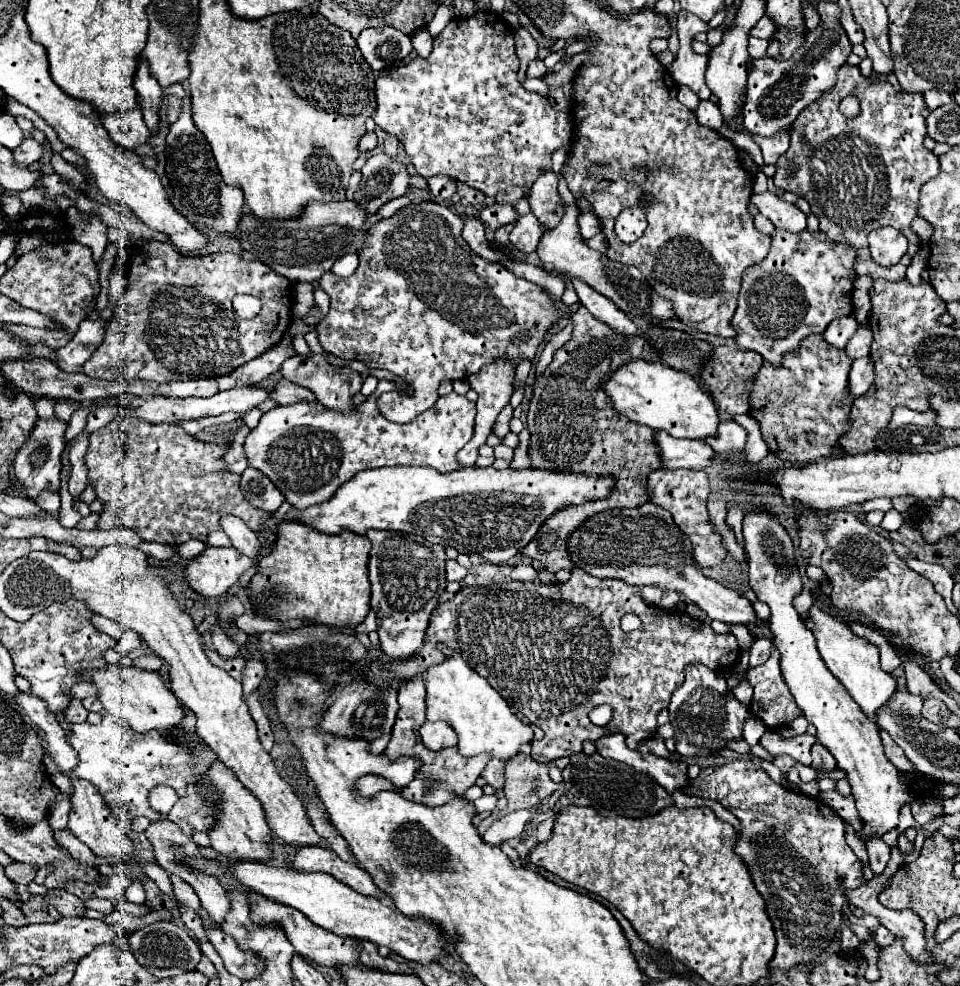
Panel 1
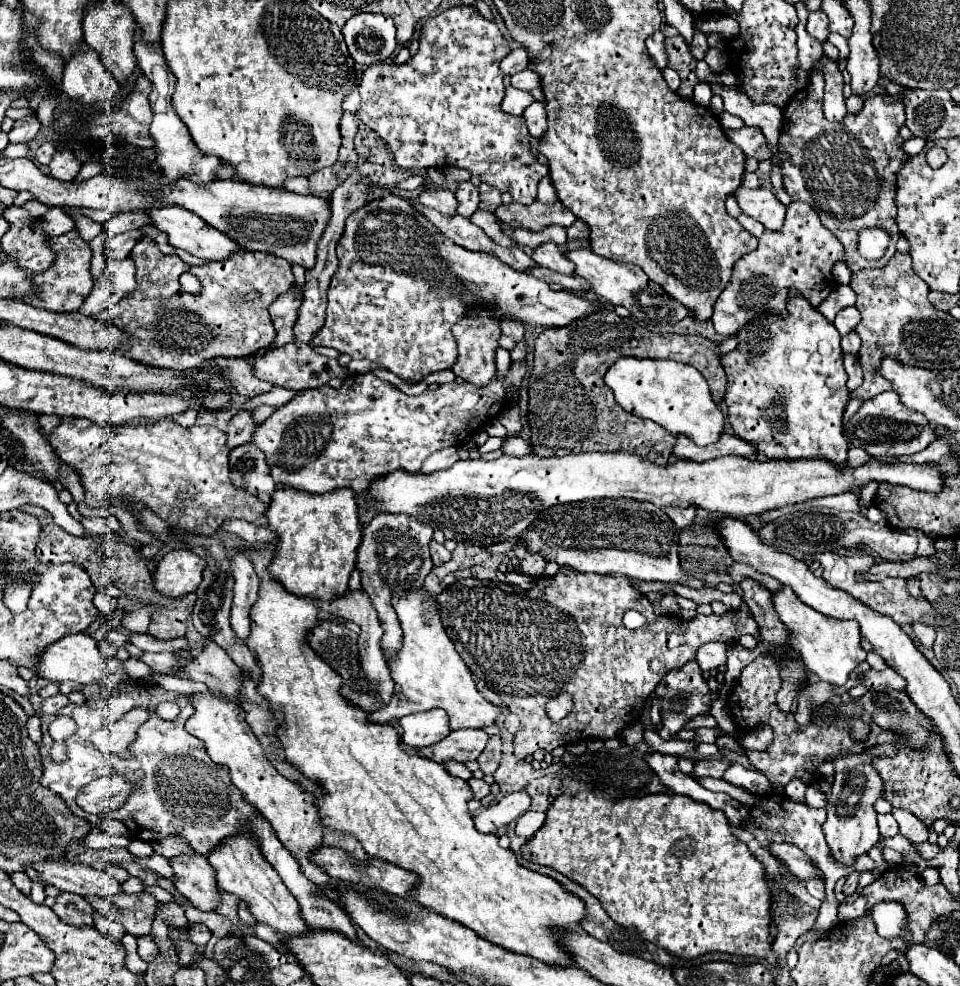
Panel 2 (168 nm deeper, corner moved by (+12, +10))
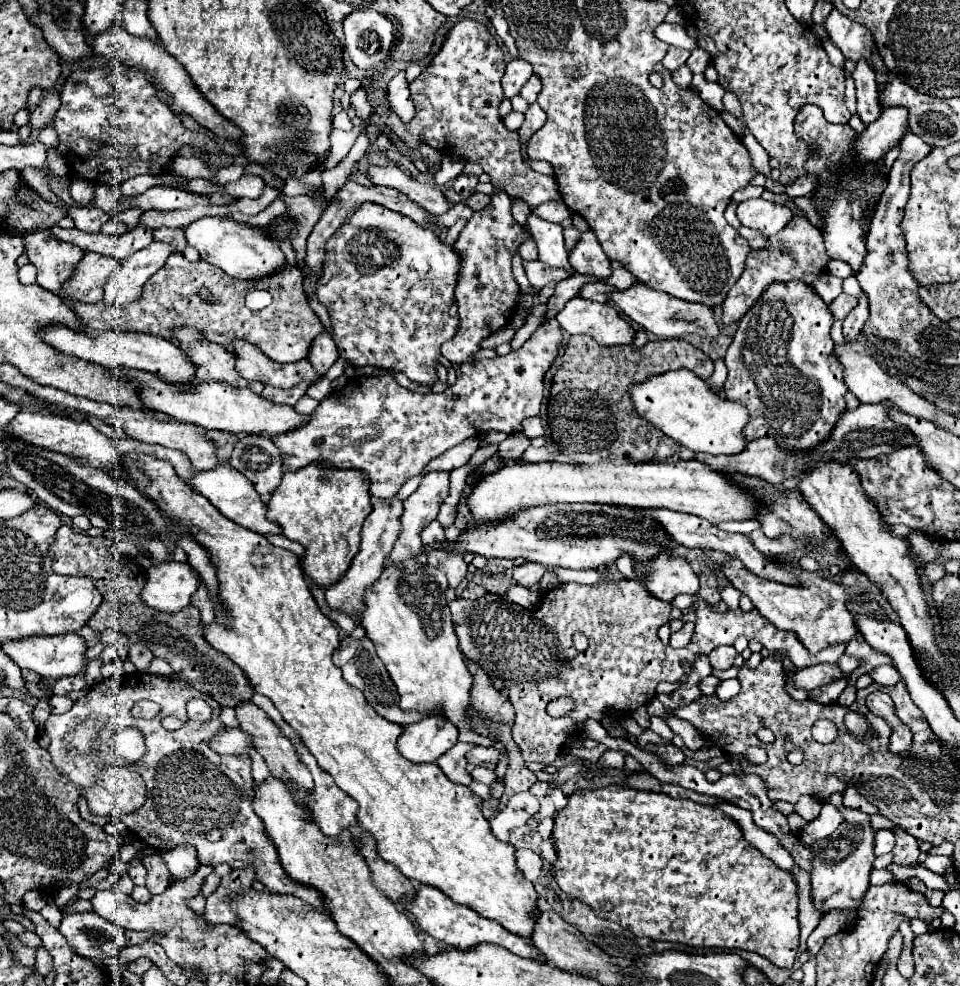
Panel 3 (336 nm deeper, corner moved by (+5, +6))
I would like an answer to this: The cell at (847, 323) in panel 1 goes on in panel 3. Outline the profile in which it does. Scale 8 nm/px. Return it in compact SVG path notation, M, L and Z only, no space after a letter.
M839 294L839 298L829 304L829 312L833 314L835 320L843 320L855 306L857 306L857 298L847 296L847 294Z

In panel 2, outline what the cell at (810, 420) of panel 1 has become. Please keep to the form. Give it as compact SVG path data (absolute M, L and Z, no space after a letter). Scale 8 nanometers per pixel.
M788 290L786 310L786 318L766 312L746 322L746 326L736 332L736 350L720 358L728 376L724 396L728 422L738 438L746 438L746 442L754 444L768 460L824 458L836 468L844 468L848 442L842 434L842 414L850 400L850 392L846 388L846 370L842 366L840 334L814 306L810 306L810 302L806 302L806 298L802 298L802 294L798 294L798 290Z

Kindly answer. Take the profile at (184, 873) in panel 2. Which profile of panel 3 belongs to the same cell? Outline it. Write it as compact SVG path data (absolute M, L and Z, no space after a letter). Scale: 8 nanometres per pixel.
M177 846L173 850L161 852L161 856L173 878L189 878L189 874L193 874L193 870L199 866L199 858L193 846Z

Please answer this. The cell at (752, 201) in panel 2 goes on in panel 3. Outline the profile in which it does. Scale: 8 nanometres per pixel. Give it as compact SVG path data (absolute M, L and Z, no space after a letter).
M753 198L737 206L737 218L741 220L743 226L757 228L765 236L773 236L787 226L787 222L793 218L793 212L783 204Z

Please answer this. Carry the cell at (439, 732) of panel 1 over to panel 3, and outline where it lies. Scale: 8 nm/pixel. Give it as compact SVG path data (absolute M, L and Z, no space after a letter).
M441 714L425 716L423 720L403 726L397 750L415 764L435 762L457 742L457 726Z

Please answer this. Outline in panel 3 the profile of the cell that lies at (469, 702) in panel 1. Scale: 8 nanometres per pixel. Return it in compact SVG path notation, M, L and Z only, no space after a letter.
M405 562L405 568L399 570L397 566L385 566L377 584L365 594L365 612L359 624L367 630L367 638L373 640L377 656L383 660L391 680L397 686L401 696L401 710L403 712L421 712L433 714L435 710L451 720L459 728L459 740L482 746L493 746L491 739L475 733L471 728L469 706L471 706L471 686L473 678L465 666L465 656L459 650L459 638L451 624L451 612L445 600L447 578L437 568L431 568L421 562Z

